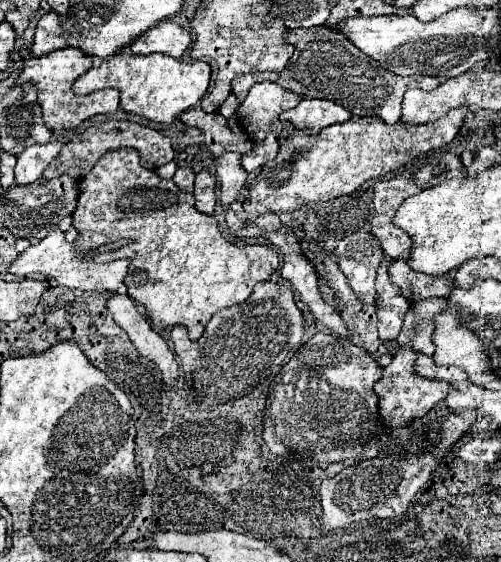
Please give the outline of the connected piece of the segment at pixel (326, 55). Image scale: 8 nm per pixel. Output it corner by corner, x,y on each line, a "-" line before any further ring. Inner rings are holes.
322,27
312,29
292,29
286,35
286,41
290,41
296,51
290,57
286,69
282,73
252,73
252,75
238,75
232,81
232,93
238,99
238,105
246,99
248,91
258,81
272,81
282,85
284,89
298,93
306,99
328,99
352,113
352,117
380,117
388,125
394,125
400,121
400,107
402,97
408,89
420,87
426,91
432,91
440,85
436,77
400,77
396,73
390,73
382,69
372,57
364,55
360,49
354,49
352,41
346,39
342,33
324,31

